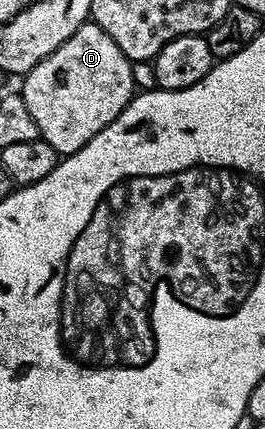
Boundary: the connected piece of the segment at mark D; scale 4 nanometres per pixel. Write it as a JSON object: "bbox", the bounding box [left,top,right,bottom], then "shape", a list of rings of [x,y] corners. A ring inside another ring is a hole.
{"bbox":[22,22,135,156],"shape":[[[86,22],[61,47],[39,61],[22,79],[22,98],[38,126],[39,135],[61,156],[75,154],[113,122],[135,95],[134,65],[121,52],[113,38],[99,25]]]}

